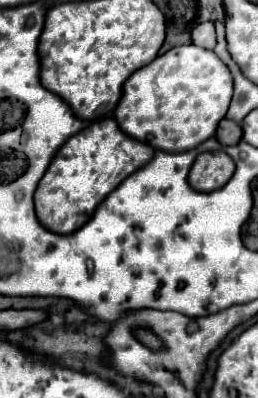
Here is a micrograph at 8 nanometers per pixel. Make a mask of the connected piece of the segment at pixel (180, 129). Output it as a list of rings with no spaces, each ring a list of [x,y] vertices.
[[[195,44],[177,46],[139,68],[123,84],[123,96],[115,108],[115,120],[125,134],[163,152],[187,152],[211,138],[219,120],[227,114],[233,96],[229,68],[211,50]]]

